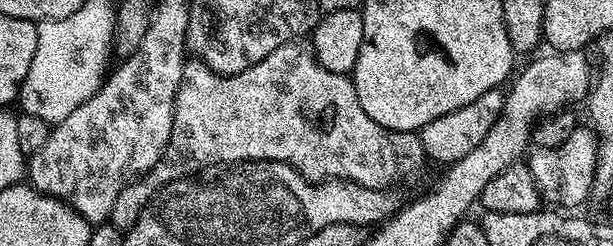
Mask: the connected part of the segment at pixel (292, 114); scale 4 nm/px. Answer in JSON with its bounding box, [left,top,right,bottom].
[172,43,426,190]

